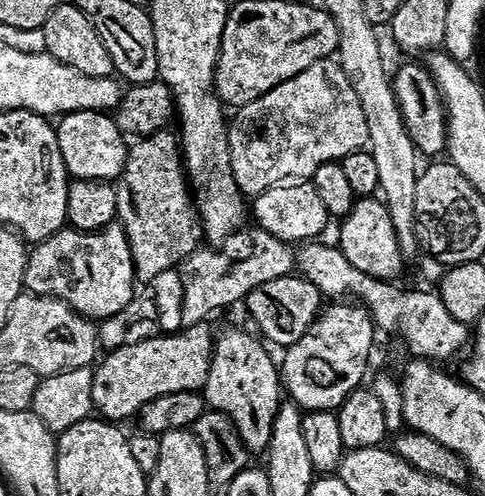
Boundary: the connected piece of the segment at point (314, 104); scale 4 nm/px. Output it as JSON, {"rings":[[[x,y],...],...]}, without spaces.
{"rings":[[[335,59],[301,71],[234,116],[229,125],[231,170],[241,192],[251,199],[284,183],[306,182],[321,167],[364,152],[371,143],[365,107]]]}

